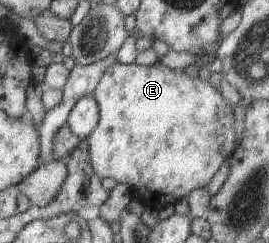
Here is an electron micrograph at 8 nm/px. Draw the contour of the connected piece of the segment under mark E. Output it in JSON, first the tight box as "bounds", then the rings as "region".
{"bounds":[85,62,234,206],"region":[[[117,62],[111,67],[108,67],[107,71],[104,71],[92,96],[99,110],[99,121],[92,133],[85,138],[88,145],[87,149],[91,167],[98,178],[104,179],[110,177],[115,180],[117,184],[132,187],[132,189],[138,191],[144,199],[146,199],[146,197],[154,197],[160,205],[166,206],[166,203],[167,205],[171,203],[176,204],[182,197],[185,197],[194,189],[205,187],[214,173],[218,171],[223,161],[231,156],[234,151],[234,131],[232,128],[232,113],[234,107],[226,104],[221,97],[221,93],[217,89],[214,89],[208,81],[200,81],[198,77],[193,79],[186,75],[183,70],[184,69],[179,68],[168,69],[156,64],[151,67],[144,67],[138,66],[134,62],[132,64],[120,64]]]}

